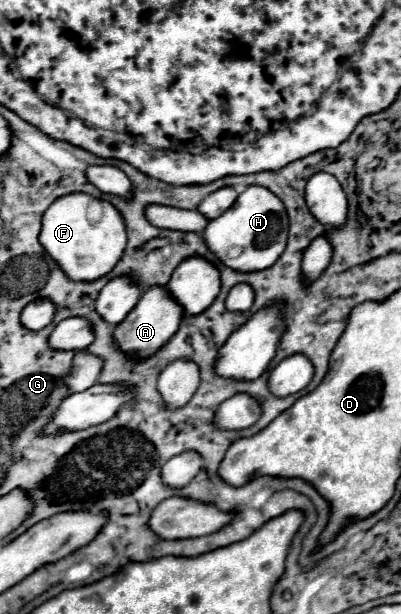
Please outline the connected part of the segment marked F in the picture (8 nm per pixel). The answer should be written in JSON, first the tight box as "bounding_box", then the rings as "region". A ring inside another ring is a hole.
{"bounding_box":[40,192,126,282],"region":[[[76,192],[54,200],[42,216],[40,244],[50,258],[62,268],[62,272],[74,282],[92,282],[106,276],[126,248],[126,228],[120,220],[120,212],[106,200]]]}

